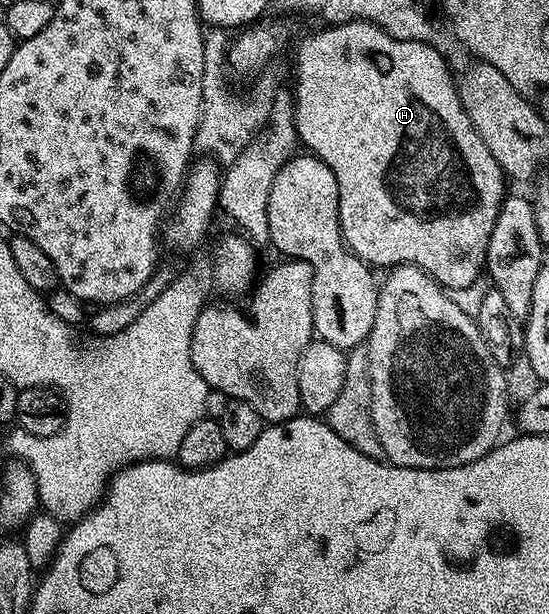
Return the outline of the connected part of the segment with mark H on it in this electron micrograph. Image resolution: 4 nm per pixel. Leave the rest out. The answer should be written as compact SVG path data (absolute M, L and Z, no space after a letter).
M350 20L346 24L331 24L319 29L319 32L304 37L294 52L294 76L298 79L292 91L294 129L298 132L299 141L303 145L306 143L310 147L307 149L324 161L332 174L336 174L340 190L340 226L347 248L375 269L389 270L399 264L414 264L447 290L471 288L483 275L488 240L492 238L492 226L496 226L500 206L507 195L508 180L496 158L488 154L488 146L484 146L480 134L476 134L476 126L472 126L472 118L468 118L460 102L455 73L450 73L445 58L432 45L417 38L394 40L383 28L377 28L367 20Z

